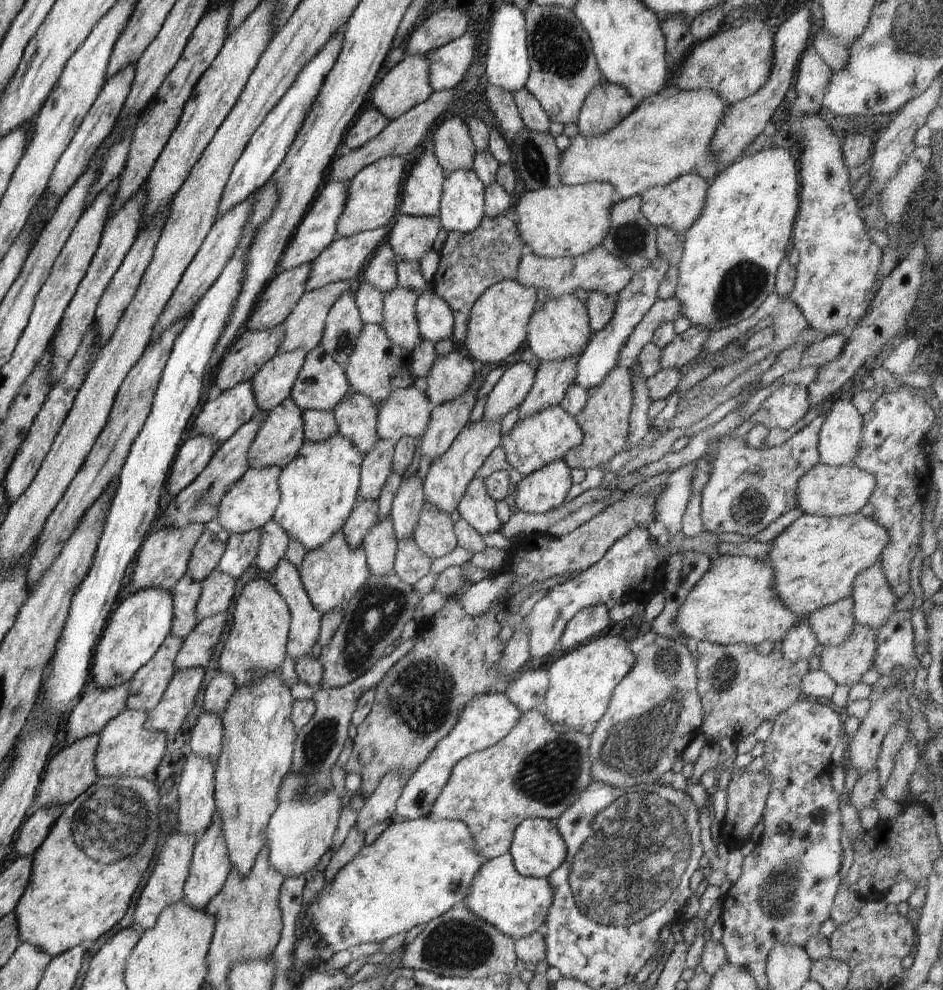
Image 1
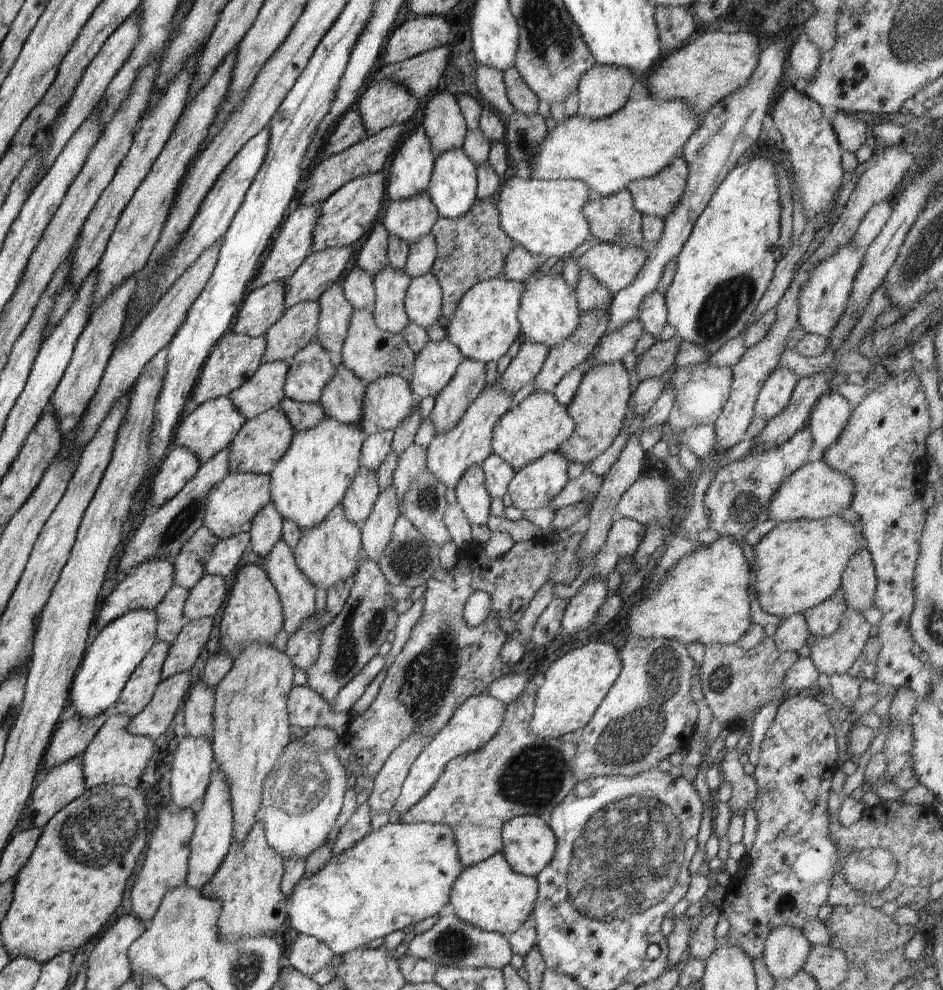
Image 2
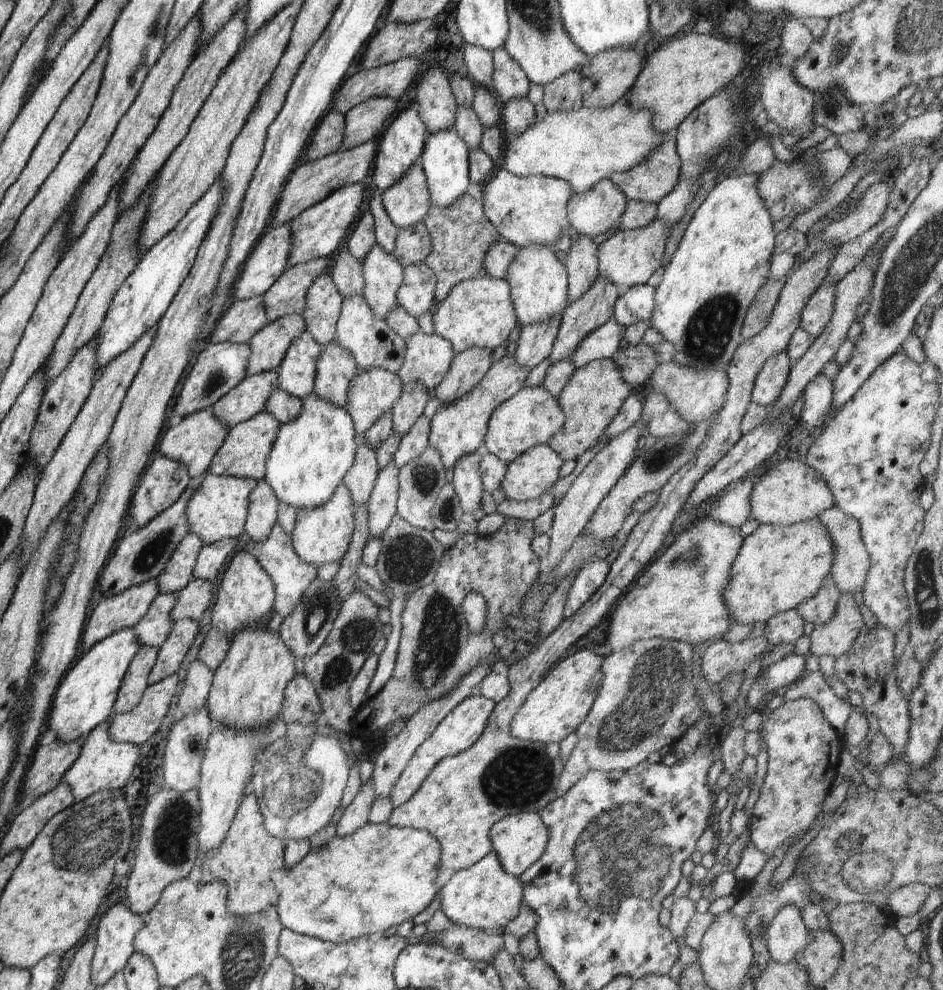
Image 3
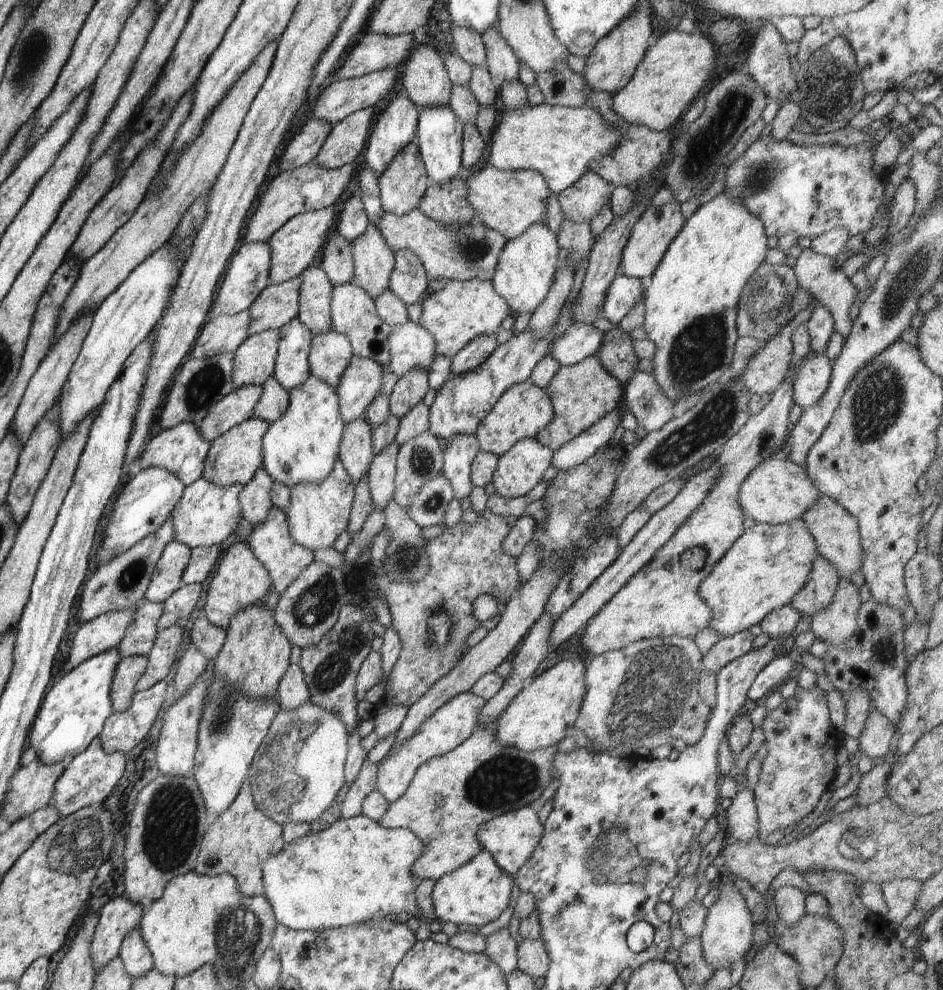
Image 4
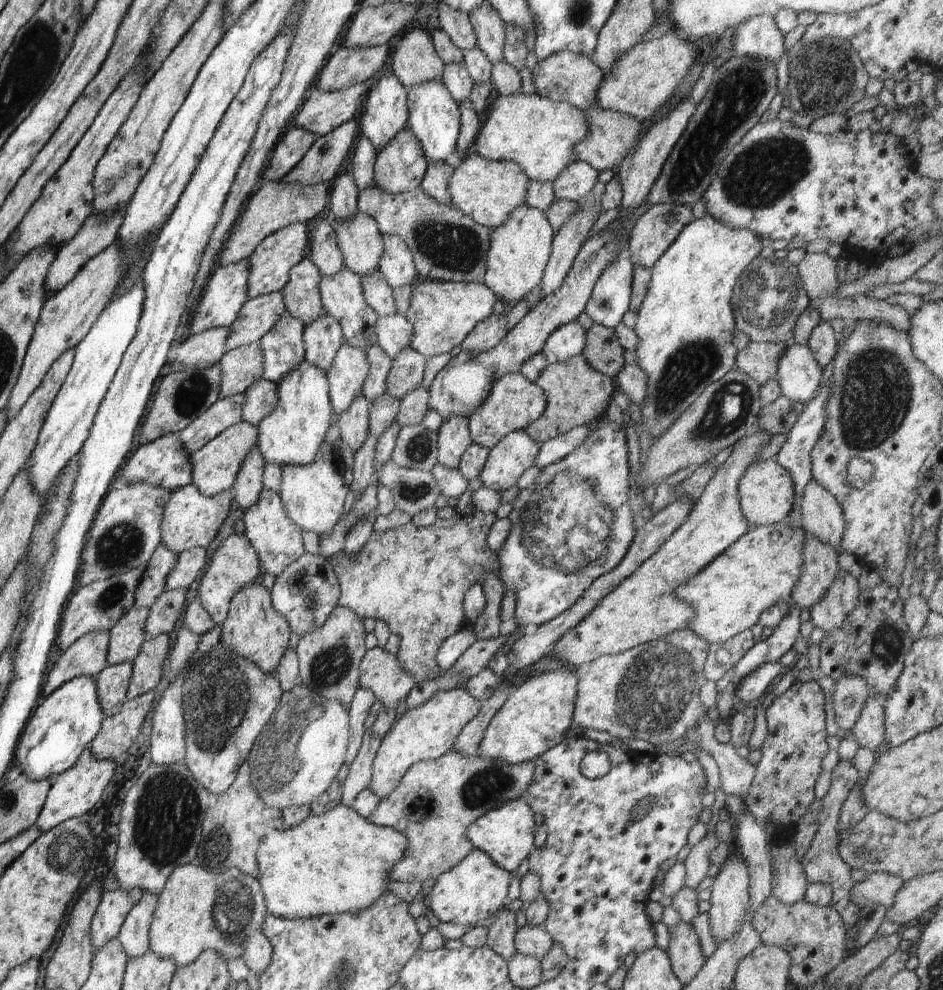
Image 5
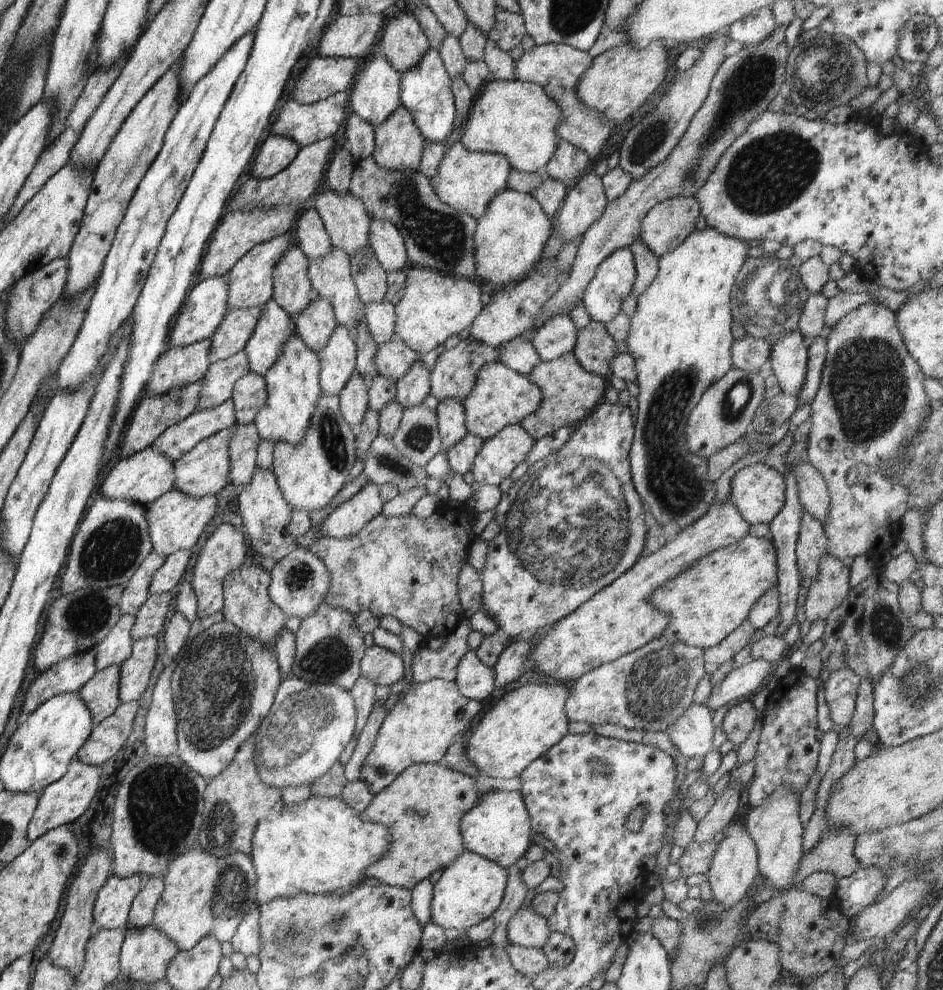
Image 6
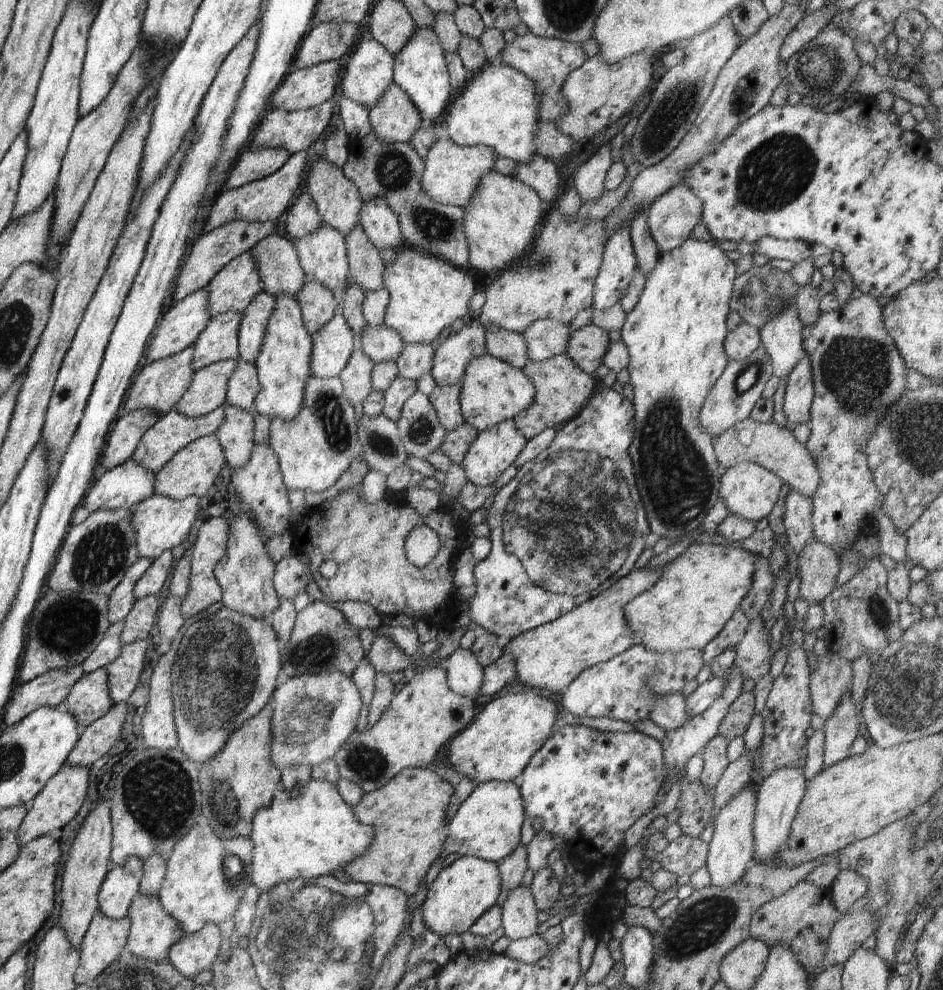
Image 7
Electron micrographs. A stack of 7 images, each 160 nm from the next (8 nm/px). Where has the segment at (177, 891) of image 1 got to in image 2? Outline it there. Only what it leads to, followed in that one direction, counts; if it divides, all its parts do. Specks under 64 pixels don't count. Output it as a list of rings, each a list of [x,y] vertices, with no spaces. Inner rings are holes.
[[[186,807],[170,812],[167,808],[160,808],[157,820],[148,838],[148,850],[146,850],[142,870],[130,890],[132,914],[144,922],[149,922],[154,918],[166,892],[181,887],[187,882],[189,842],[195,829],[195,809]]]

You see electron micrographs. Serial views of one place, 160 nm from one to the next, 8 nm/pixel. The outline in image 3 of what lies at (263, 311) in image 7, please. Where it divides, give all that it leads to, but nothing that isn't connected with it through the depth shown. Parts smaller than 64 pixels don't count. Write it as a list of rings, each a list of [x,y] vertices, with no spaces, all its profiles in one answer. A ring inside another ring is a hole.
[[[307,330],[295,336],[277,368],[279,388],[299,399],[314,391],[320,351],[321,345]]]

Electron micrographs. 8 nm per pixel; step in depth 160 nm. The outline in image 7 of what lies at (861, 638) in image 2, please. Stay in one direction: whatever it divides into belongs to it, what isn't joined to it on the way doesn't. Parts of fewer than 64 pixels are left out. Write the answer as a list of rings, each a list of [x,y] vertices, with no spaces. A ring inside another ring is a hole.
[[[815,539],[814,542],[808,542],[806,548],[802,548],[802,552],[798,554],[798,575],[802,583],[799,598],[808,604],[822,604],[826,596],[830,596],[838,588],[837,577],[845,562],[822,542]]]

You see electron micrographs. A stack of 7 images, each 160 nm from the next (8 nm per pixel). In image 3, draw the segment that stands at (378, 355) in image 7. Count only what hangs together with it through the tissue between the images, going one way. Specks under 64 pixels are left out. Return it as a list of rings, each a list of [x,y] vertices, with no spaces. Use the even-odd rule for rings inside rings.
[[[421,382],[403,384],[402,392],[391,408],[394,432],[404,436],[423,415],[428,400],[428,390]]]

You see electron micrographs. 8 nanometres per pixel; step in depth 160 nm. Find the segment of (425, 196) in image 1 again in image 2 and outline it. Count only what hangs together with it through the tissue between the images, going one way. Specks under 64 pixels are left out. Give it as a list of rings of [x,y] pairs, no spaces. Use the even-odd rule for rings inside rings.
[[[422,125],[410,130],[400,148],[393,153],[394,159],[385,186],[387,198],[391,201],[404,200],[428,192],[436,152]]]

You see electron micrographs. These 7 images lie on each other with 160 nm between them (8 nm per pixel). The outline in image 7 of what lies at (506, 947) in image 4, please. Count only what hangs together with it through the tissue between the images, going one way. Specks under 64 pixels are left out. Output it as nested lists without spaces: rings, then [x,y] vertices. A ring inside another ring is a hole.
[[[518,844],[516,850],[512,854],[508,854],[504,860],[500,860],[497,866],[502,880],[502,892],[500,892],[496,906],[502,908],[504,906],[504,900],[508,898],[508,894],[514,888],[518,888],[518,886],[523,884],[522,879],[527,871],[526,848],[522,844]]]

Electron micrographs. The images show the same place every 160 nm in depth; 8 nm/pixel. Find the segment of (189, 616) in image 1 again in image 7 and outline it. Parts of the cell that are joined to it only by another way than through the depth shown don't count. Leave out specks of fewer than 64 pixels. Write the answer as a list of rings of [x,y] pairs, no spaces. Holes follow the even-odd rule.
[[[124,622],[111,624],[110,628],[106,630],[102,642],[82,662],[81,666],[82,670],[84,670],[84,675],[91,674],[100,668],[106,667],[122,654],[123,645],[120,643],[122,630],[124,630]]]

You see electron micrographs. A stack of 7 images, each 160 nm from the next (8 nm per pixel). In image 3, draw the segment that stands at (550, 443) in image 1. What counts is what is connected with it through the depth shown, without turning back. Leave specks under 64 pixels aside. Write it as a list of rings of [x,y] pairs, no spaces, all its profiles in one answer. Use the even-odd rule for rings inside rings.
[[[542,385],[524,386],[492,411],[486,429],[483,452],[493,454],[509,463],[534,445],[546,445],[548,439],[562,428],[565,420],[564,411],[559,407],[557,398]]]

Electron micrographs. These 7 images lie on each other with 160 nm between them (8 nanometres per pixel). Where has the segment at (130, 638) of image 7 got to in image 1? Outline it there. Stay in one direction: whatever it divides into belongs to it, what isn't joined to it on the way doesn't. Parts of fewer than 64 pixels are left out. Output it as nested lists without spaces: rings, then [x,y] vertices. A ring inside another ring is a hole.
[[[214,569],[201,583],[201,593],[195,606],[198,622],[225,613],[234,598],[235,578]]]

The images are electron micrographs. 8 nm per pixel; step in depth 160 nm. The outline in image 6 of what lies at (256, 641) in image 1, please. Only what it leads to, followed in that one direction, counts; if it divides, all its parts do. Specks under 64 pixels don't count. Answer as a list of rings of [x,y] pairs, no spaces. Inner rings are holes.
[[[223,523],[206,539],[201,548],[196,565],[193,568],[191,580],[197,598],[197,618],[206,618],[223,607],[223,578],[237,569],[246,557],[251,554],[246,535],[242,529],[233,527],[230,523]]]

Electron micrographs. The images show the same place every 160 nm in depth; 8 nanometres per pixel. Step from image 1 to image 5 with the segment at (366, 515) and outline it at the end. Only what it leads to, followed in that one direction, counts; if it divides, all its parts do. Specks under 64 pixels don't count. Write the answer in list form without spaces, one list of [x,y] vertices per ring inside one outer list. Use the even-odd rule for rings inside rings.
[[[364,395],[355,396],[346,411],[339,414],[341,437],[355,453],[369,435],[371,403]]]

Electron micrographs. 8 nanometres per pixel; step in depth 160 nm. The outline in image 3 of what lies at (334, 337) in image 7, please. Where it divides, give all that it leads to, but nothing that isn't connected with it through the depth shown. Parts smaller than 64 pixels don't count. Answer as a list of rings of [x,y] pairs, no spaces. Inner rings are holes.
[[[383,368],[360,369],[348,385],[346,410],[358,436],[373,426],[380,415],[391,412],[403,389],[396,373]]]

